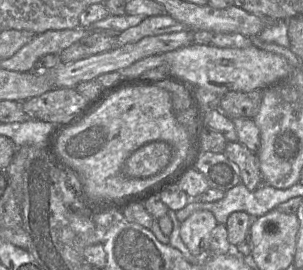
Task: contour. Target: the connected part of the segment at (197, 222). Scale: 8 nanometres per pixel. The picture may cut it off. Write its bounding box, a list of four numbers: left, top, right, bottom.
[180,210,218,254]

